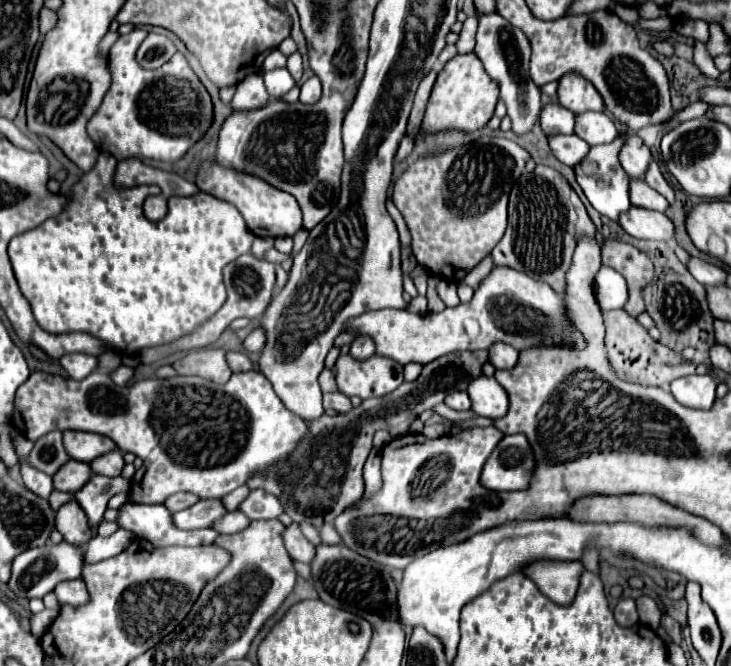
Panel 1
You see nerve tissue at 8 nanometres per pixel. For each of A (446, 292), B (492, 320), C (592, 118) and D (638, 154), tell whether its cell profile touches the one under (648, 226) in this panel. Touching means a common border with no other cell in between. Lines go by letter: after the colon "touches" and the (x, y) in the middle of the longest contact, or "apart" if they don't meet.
A: apart
B: apart
C: apart
D: apart

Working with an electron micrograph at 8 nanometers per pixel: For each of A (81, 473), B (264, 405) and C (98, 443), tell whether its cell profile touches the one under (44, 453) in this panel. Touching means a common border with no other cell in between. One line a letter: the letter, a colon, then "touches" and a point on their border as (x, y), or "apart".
A: touches (60, 467)
B: touches (48, 432)
C: touches (64, 446)

